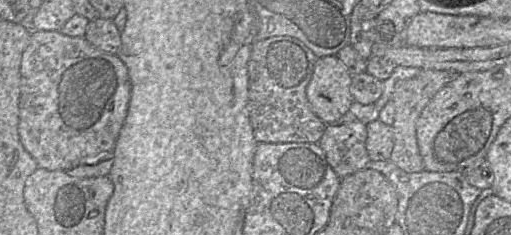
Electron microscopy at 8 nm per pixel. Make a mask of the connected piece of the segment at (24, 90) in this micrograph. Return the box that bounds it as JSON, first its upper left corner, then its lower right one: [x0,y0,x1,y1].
[20,31,130,170]

